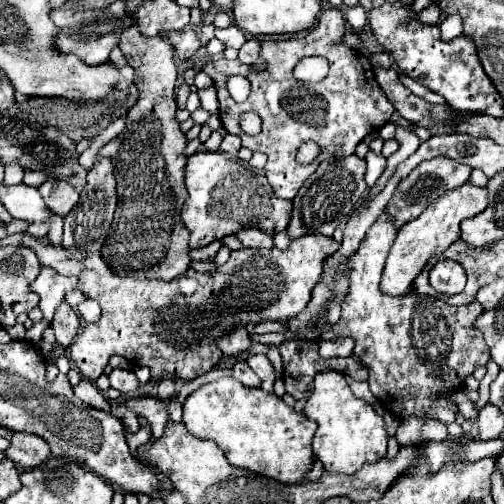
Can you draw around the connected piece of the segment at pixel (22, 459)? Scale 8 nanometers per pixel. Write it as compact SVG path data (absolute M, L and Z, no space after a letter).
M15 433L5 455L23 469L35 469L51 457L51 449L45 439L31 433Z

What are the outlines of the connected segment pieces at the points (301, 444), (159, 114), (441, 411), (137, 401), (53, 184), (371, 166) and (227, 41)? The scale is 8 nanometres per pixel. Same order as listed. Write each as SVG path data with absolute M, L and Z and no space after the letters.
M233 377L207 383L183 403L183 423L191 435L215 441L231 465L257 471L283 483L299 483L313 465L311 439L317 423L261 387L245 387Z
M135 27L125 31L119 43L131 67L135 67L135 83L139 101L127 113L125 129L103 145L95 159L111 159L117 181L117 209L111 233L101 249L101 257L119 275L175 279L191 267L189 231L181 223L181 209L187 201L185 165L187 137L179 129L175 117L175 81L177 69L173 63L173 47L159 35L145 39Z
M383 211L349 259L349 293L341 303L341 319L331 331L323 333L323 339L355 339L353 353L369 369L367 383L371 393L393 415L425 415L451 423L455 421L457 405L447 399L433 399L431 393L461 387L477 365L487 363L489 349L481 331L475 329L475 319L481 315L483 307L477 301L463 307L451 307L441 299L419 295L413 287L399 297L383 293L379 287L381 273L395 237L395 221Z
M129 397L123 407L137 413L137 417L147 419L151 423L151 439L159 439L167 425L167 405L157 397Z
M57 179L45 181L39 187L39 193L45 199L47 207L59 217L65 217L79 201L79 191L71 183L61 181L61 179L59 181Z
M369 151L367 157L365 157L365 161L367 161L365 183L367 183L367 187L373 187L375 181L377 181L377 179L383 175L383 171L385 171L385 157L383 157L383 155L377 155L377 153L373 153L373 151Z
M231 25L231 27L227 27L227 29L217 29L217 31L215 31L215 37L217 37L225 47L235 47L235 49L239 49L239 47L247 41L247 35L245 35L239 27L235 27L235 25Z

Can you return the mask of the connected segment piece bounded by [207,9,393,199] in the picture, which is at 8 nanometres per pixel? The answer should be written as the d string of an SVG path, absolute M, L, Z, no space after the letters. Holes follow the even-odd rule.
M327 9L319 15L319 21L305 37L297 39L265 39L261 41L261 59L267 67L255 71L241 61L229 61L221 57L207 73L215 81L219 97L219 117L227 133L239 135L243 147L251 151L263 151L269 159L265 165L267 181L281 199L293 199L305 179L319 167L321 161L347 157L355 153L355 147L373 131L379 131L393 115L393 105L385 99L385 93L375 81L369 55L363 55L343 43L345 19L339 9ZM307 55L321 55L329 59L329 75L321 83L299 83L293 79L293 67ZM243 75L251 83L251 95L243 103L235 103L227 91L227 77ZM253 111L261 117L261 133L247 135L241 131L239 119L243 113ZM313 141L321 153L309 165L295 161L297 149Z

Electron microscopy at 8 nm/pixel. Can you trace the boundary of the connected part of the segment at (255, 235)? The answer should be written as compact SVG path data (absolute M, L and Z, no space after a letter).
M249 227L245 231L237 233L237 239L245 245L245 247L273 247L273 235L269 235L267 231L261 231L257 227Z

